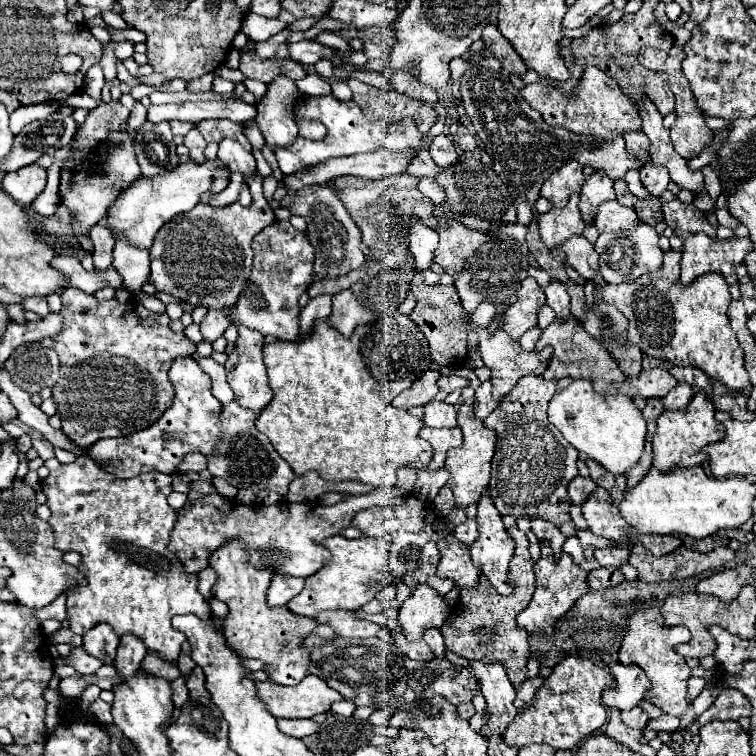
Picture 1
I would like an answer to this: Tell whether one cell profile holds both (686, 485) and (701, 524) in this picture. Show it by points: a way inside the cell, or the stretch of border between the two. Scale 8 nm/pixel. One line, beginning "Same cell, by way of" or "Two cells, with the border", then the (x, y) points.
Same cell, by way of (698, 504)

